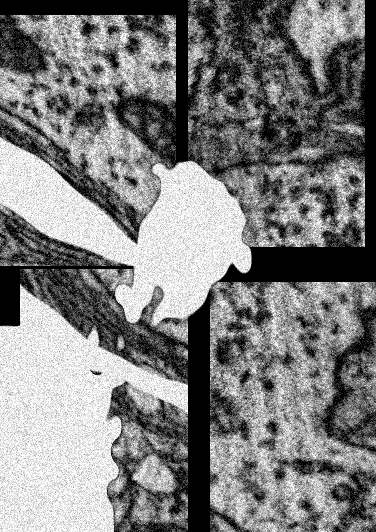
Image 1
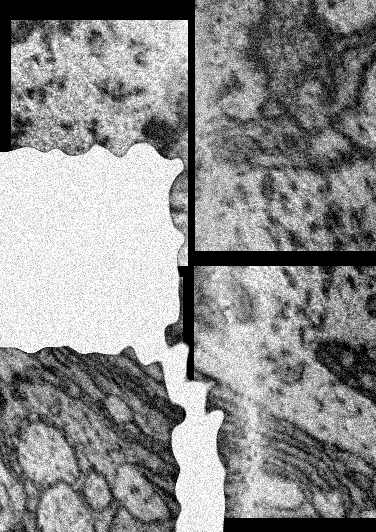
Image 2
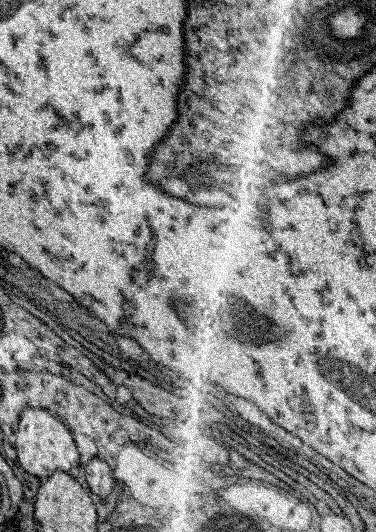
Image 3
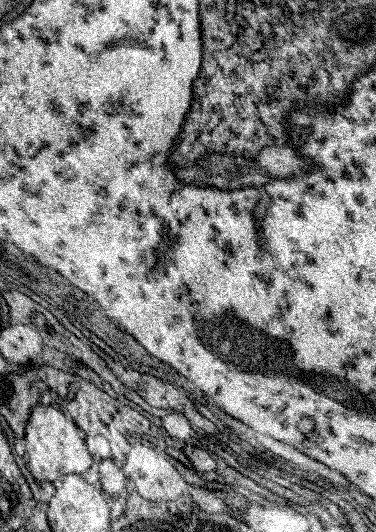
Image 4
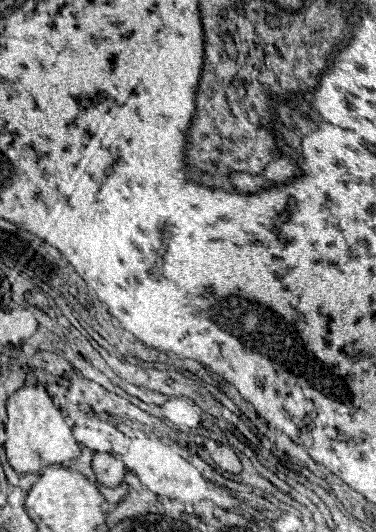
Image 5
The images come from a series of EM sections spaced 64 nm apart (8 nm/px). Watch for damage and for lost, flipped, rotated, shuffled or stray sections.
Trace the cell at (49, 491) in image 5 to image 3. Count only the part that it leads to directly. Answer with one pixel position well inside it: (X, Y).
(65, 514)

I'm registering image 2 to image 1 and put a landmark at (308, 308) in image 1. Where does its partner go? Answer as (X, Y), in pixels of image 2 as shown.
(102, 74)

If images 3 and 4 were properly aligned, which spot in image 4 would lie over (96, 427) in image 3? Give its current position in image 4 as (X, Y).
(106, 424)

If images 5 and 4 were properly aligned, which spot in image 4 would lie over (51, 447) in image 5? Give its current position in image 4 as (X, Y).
(67, 460)

